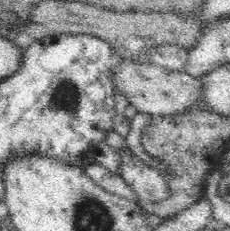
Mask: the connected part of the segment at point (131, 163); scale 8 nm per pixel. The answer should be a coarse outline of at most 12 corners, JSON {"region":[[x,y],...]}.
{"region":[[119,151],[119,174],[140,200],[170,197],[160,170]]}

